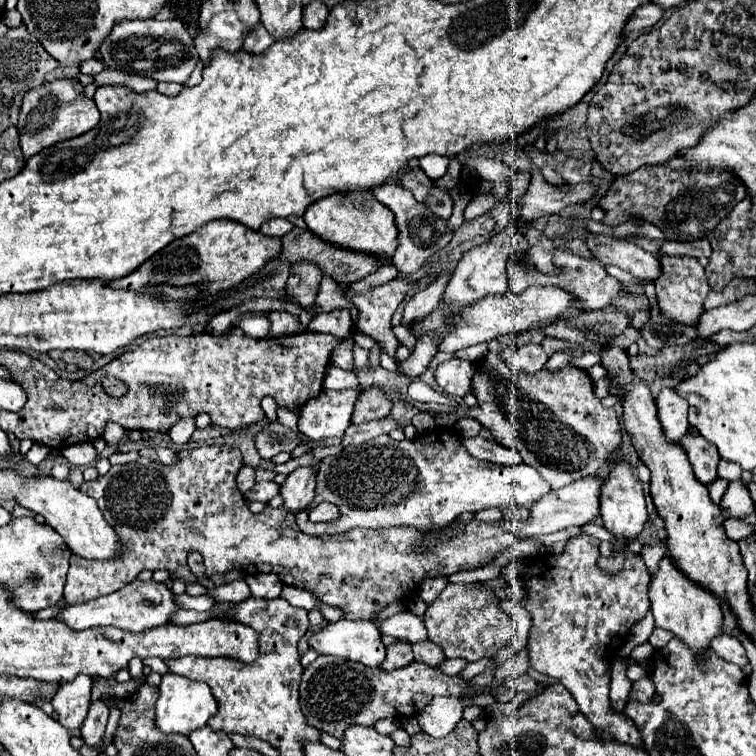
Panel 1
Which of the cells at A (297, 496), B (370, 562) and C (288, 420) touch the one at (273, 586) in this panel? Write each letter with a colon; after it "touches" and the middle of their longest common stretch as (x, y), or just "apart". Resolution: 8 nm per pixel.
A: apart
B: touches (269, 572)
C: apart

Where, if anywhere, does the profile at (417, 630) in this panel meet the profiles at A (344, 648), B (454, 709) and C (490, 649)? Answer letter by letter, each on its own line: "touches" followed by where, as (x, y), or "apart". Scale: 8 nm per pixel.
A: touches (378, 629)
B: apart
C: touches (425, 627)

